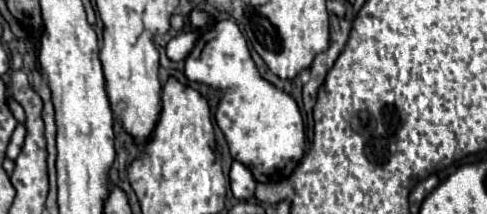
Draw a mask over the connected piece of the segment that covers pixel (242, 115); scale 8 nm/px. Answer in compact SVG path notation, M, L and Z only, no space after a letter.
M232 18L220 20L200 34L186 58L184 74L188 80L224 90L216 110L216 122L226 136L232 158L250 168L256 182L278 182L294 172L306 146L300 110L294 98L260 78L248 44Z

